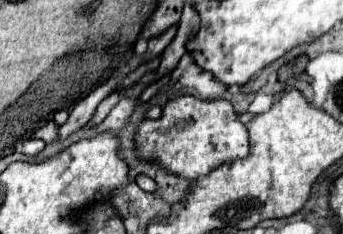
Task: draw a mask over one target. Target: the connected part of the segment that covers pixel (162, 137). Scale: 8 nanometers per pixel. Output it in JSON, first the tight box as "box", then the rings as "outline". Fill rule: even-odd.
{"box":[135,94,249,180],"outline":[[[183,94],[173,98],[163,106],[163,114],[157,120],[143,120],[135,130],[135,156],[141,160],[151,160],[161,164],[169,174],[183,176],[187,180],[195,180],[199,176],[209,174],[217,164],[223,164],[227,160],[245,158],[249,154],[249,134],[245,124],[239,122],[233,106],[227,100],[213,100],[205,102],[197,96]]]}

